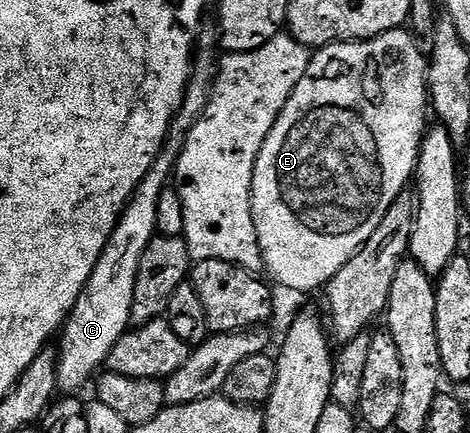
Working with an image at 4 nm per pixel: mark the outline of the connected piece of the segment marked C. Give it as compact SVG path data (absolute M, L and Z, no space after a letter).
M203 32L198 35L197 46L191 81L187 83L187 91L179 114L175 117L171 133L167 136L167 145L147 173L147 181L135 189L135 195L124 206L119 222L109 236L109 244L105 244L105 252L101 252L97 268L93 268L93 276L89 276L89 284L85 284L61 331L63 351L60 349L57 354L59 368L57 380L58 389L64 395L71 396L79 392L75 390L81 389L91 377L92 381L104 369L109 352L113 352L113 344L117 344L117 340L121 340L121 336L127 333L131 326L137 268L141 264L141 256L145 256L145 248L149 248L152 238L157 234L155 225L159 222L159 197L163 194L163 185L166 184L167 178L169 182L172 177L175 162L179 158L179 153L183 151L183 139L201 116L211 95L211 83L217 69L217 54L211 49L216 49L217 42L212 35L210 38Z

